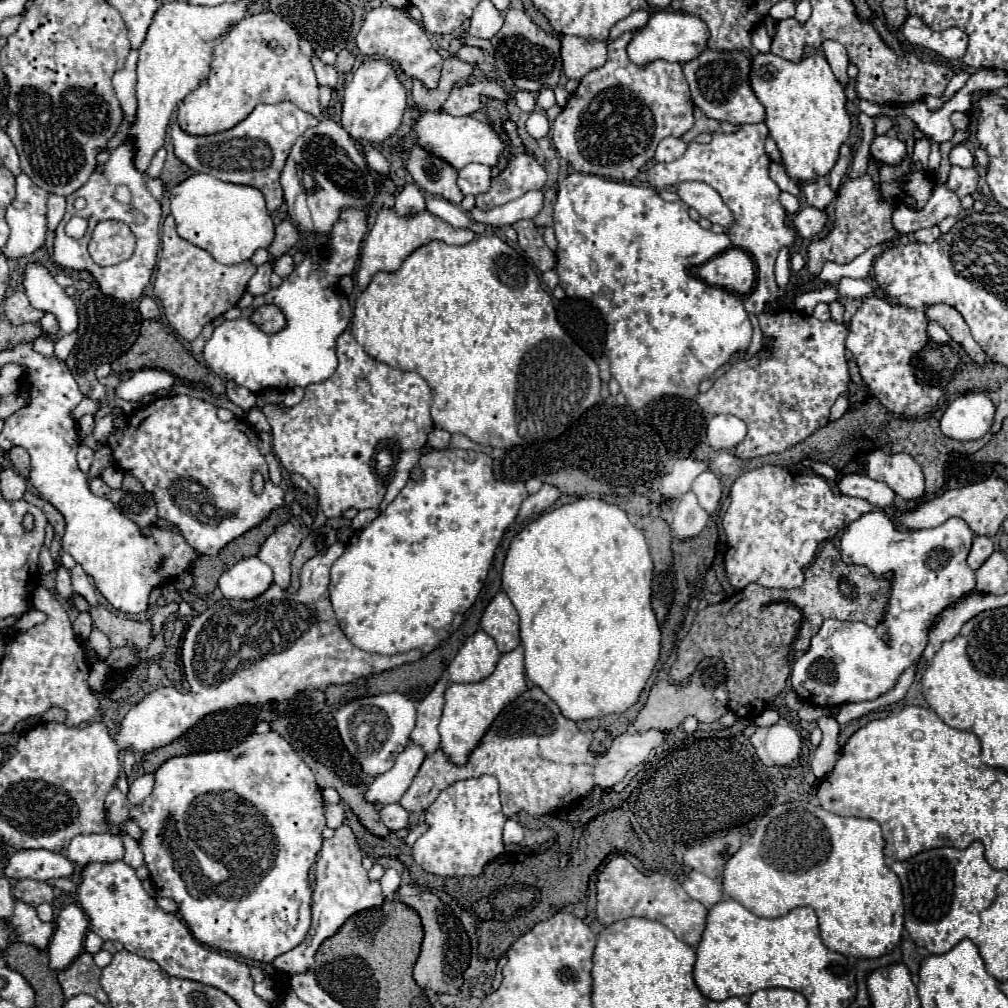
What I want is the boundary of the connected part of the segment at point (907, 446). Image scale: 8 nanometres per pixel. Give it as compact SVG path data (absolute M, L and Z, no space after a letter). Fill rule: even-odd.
M998 411L996 413L996 419L994 419L994 425L990 427L990 431L982 437L982 439L976 439L976 441L956 441L956 439L948 439L946 435L942 435L940 431L940 425L934 417L926 417L926 419L904 419L898 418L891 420L888 424L886 431L891 439L890 451L892 453L908 453L916 459L916 463L922 467L924 471L924 477L926 477L926 491L928 493L934 493L938 491L942 485L944 485L944 463L948 459L948 455L952 451L964 451L964 453L976 453L978 449L982 449L990 437L1000 429L1002 425L1002 419L1004 415Z

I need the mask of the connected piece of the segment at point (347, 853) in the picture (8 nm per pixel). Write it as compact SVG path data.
M342 825L336 829L334 837L324 839L322 849L318 851L318 859L316 859L316 885L314 885L314 897L312 897L312 925L310 931L306 935L306 939L282 953L280 957L276 957L272 961L272 965L284 975L284 979L280 979L280 987L284 989L288 985L288 977L294 971L306 971L306 969L314 969L314 955L316 949L320 947L320 943L328 937L332 937L342 925L344 921L368 907L374 905L382 905L384 903L384 893L380 889L378 881L370 881L368 871L362 867L362 851L356 843L356 835L348 825Z

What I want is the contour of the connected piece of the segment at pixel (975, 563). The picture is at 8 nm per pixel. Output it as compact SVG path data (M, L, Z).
M976 537L968 555L968 565L972 571L980 569L982 563L994 553L994 543L988 537Z

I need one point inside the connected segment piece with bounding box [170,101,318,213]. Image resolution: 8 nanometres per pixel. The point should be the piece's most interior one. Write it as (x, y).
(253, 153)

